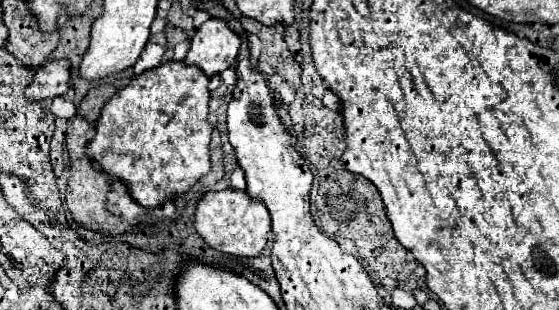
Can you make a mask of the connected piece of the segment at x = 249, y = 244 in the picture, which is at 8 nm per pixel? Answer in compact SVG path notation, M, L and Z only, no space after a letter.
M225 188L219 192L211 190L203 194L195 210L195 230L217 252L253 258L259 256L267 244L271 232L271 220L263 202L251 198L245 190Z

